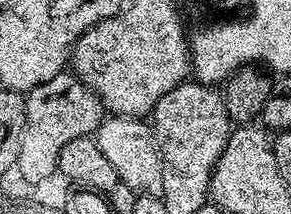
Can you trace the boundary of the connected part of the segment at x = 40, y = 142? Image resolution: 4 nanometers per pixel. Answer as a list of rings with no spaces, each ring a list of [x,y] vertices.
[[[63,72],[52,76],[52,80],[26,94],[26,127],[20,140],[17,173],[25,179],[37,179],[41,184],[55,177],[64,144],[93,135],[103,121],[102,102],[93,90],[82,85],[77,74]]]

